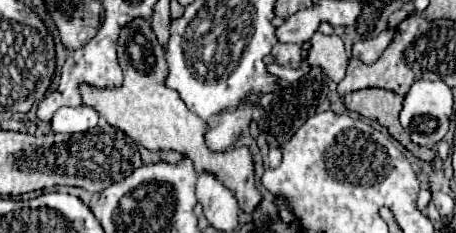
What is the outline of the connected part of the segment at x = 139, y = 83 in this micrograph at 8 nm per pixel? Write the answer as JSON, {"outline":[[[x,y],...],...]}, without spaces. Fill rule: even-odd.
{"outline":[[[143,17],[133,19],[123,27],[119,35],[119,65],[123,69],[123,83],[119,87],[99,87],[95,89],[89,83],[79,85],[81,101],[93,107],[101,117],[107,119],[109,125],[119,127],[125,135],[129,135],[135,143],[157,151],[157,149],[175,149],[181,155],[189,155],[195,163],[197,173],[213,173],[225,187],[233,189],[239,207],[245,213],[251,213],[259,201],[261,193],[255,187],[253,177],[253,159],[247,147],[233,147],[225,153],[213,153],[203,139],[207,123],[199,119],[195,113],[187,109],[177,91],[167,89],[163,85],[163,77],[167,77],[167,63],[163,57],[163,47],[159,45],[151,23]]]}

